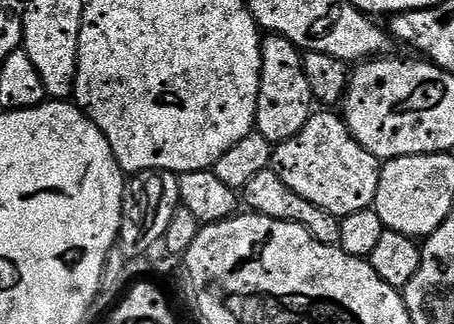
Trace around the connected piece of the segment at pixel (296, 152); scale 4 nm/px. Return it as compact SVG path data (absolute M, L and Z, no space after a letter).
M315 112L309 117L307 124L303 124L301 131L291 136L291 140L276 143L271 166L277 171L279 180L283 180L287 188L291 188L291 192L299 192L303 200L311 200L311 204L331 212L336 218L343 219L351 212L372 207L379 188L382 163L353 139L344 117L340 113L333 113L337 112Z

